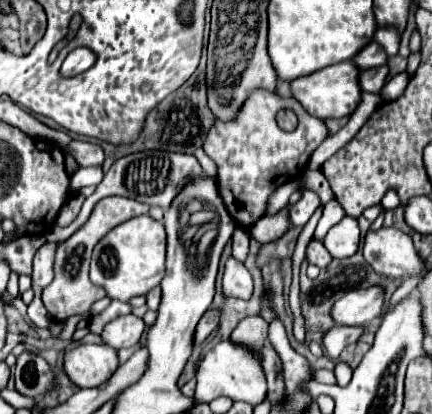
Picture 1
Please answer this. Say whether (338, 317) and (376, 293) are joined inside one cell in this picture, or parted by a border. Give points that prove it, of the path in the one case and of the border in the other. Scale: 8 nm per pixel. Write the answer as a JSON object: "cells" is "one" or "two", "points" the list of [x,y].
{"cells":"one","points":[[357,302]]}

